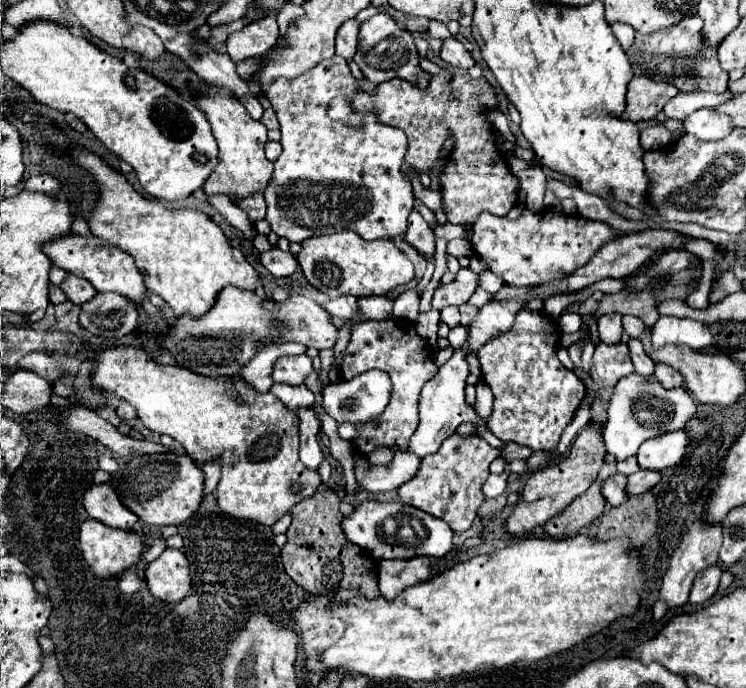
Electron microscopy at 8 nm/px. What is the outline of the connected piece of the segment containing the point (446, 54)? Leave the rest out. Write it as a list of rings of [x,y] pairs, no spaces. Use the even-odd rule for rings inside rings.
[[[450,38],[450,40],[442,42],[440,58],[446,60],[448,64],[452,64],[458,70],[468,70],[468,68],[474,66],[474,60],[472,60],[470,52],[466,52],[466,48],[456,38]]]

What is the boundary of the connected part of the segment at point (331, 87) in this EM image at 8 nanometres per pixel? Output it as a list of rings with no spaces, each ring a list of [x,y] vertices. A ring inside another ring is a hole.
[[[332,56],[330,60],[324,60],[312,68],[312,72],[304,72],[298,78],[276,78],[264,90],[264,96],[270,100],[276,112],[282,134],[282,154],[274,162],[276,174],[272,174],[270,184],[264,190],[268,204],[266,220],[278,236],[288,238],[290,242],[304,242],[312,236],[328,236],[340,230],[352,230],[364,240],[378,240],[402,236],[402,232],[406,232],[406,220],[412,212],[414,200],[412,184],[400,172],[406,152],[406,134],[402,130],[378,124],[368,102],[370,94],[356,88],[356,78],[350,74],[342,56]],[[338,94],[350,96],[358,112],[362,112],[360,128],[346,128],[344,124],[338,124],[326,116],[326,104]]]

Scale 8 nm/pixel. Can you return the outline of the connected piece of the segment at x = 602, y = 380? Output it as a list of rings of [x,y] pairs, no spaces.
[[[596,344],[596,352],[590,366],[590,376],[600,388],[614,388],[620,378],[634,372],[628,344]]]

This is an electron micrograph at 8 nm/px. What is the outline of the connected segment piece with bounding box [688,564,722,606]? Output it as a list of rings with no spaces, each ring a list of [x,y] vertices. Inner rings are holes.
[[[716,564],[714,568],[706,568],[702,572],[698,572],[698,576],[694,578],[694,584],[692,584],[692,590],[690,590],[690,598],[688,602],[690,604],[704,604],[706,600],[710,600],[716,590],[718,590],[718,582],[720,582],[720,566]]]

